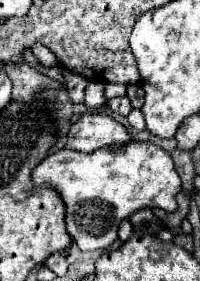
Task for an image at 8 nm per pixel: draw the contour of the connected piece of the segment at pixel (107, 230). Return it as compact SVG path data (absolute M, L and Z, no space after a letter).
M132 141L128 147L120 151L110 151L110 149L98 149L94 153L80 153L80 151L70 151L62 149L56 153L50 153L34 171L32 171L32 181L42 185L48 183L52 185L64 199L66 203L66 225L68 233L74 237L74 243L82 251L98 251L98 249L108 249L116 239L118 239L118 225L122 219L130 217L134 211L144 209L144 207L158 207L164 209L166 213L176 211L176 195L182 189L182 181L172 165L172 157L160 149L154 143L140 143Z

